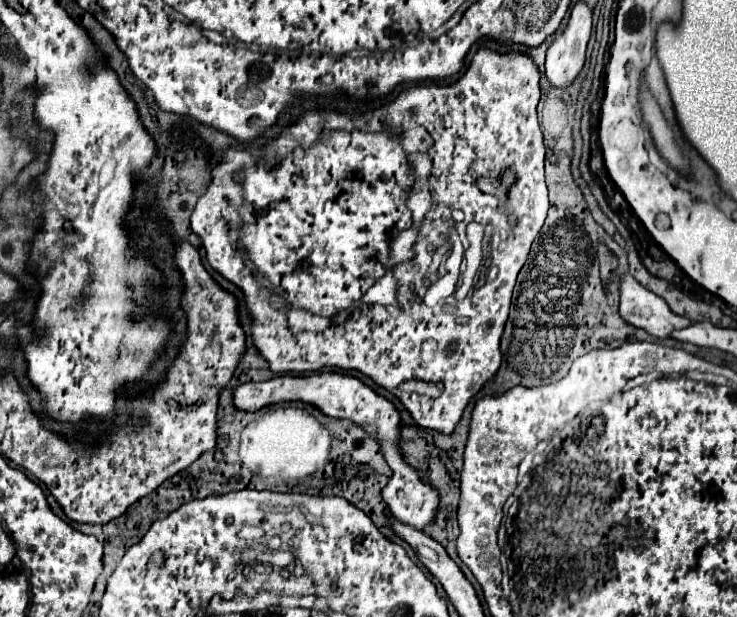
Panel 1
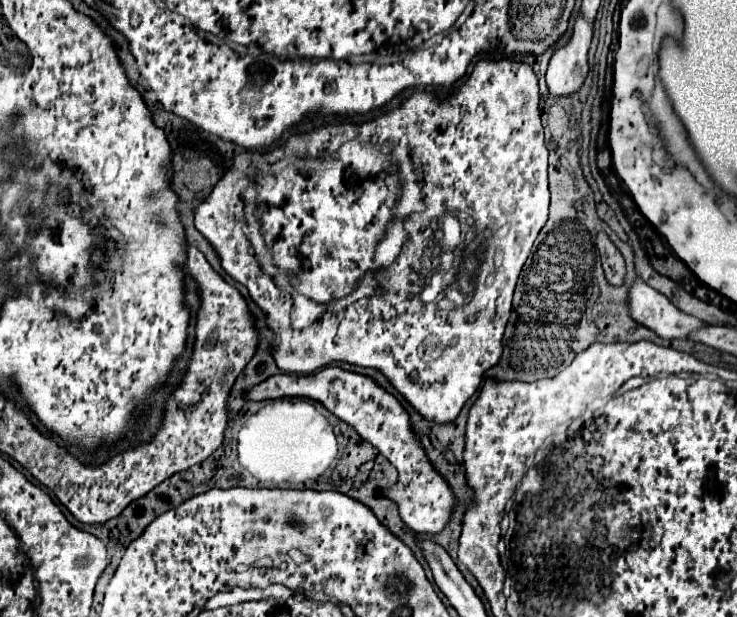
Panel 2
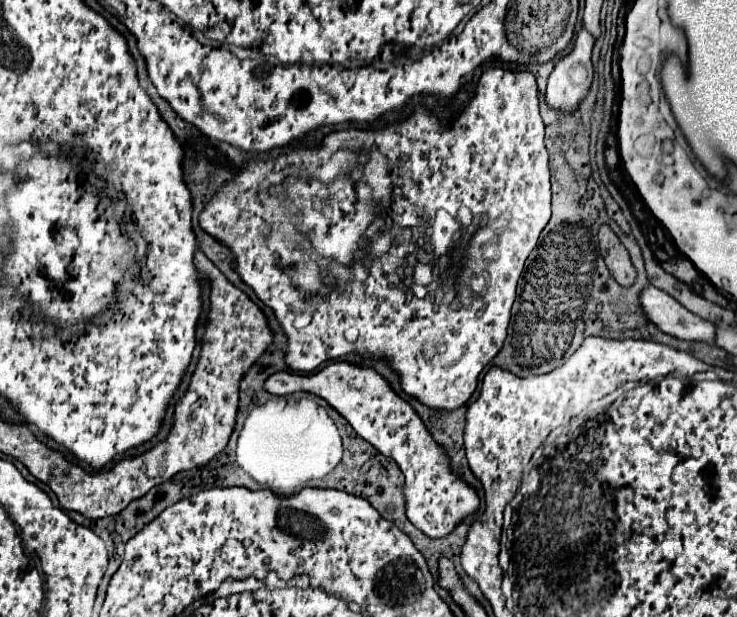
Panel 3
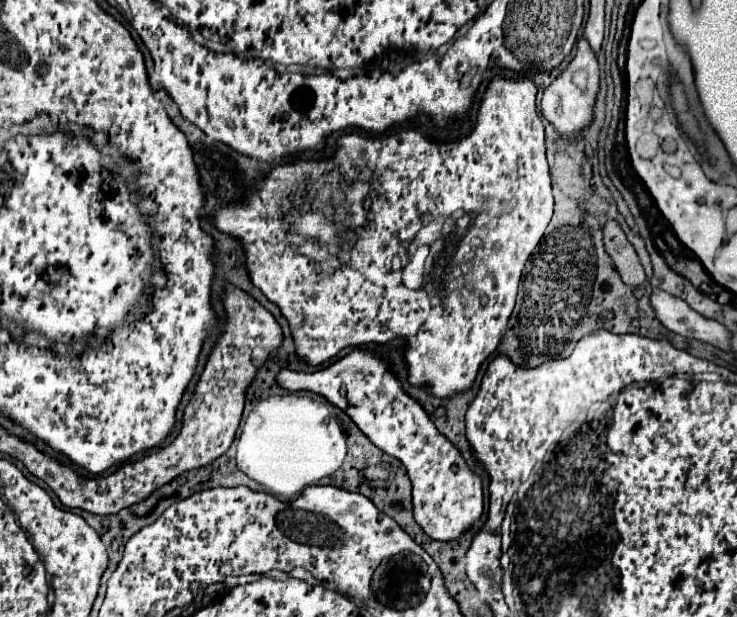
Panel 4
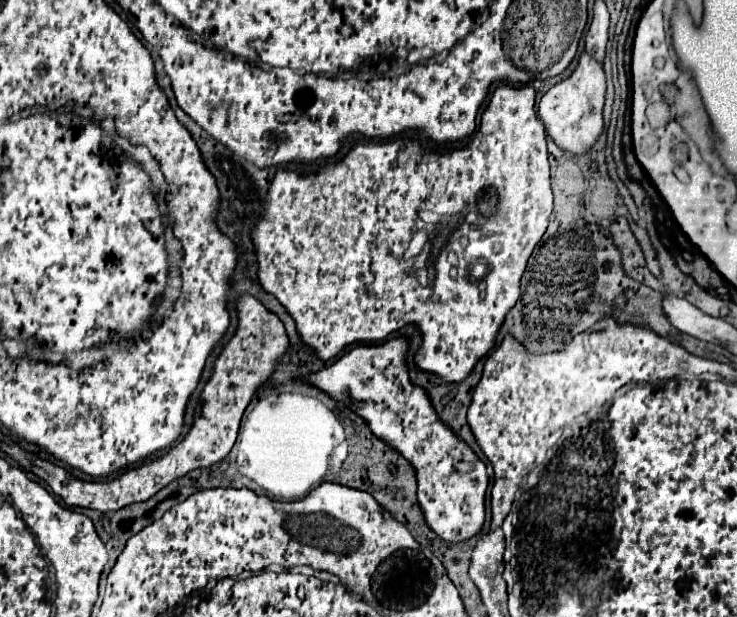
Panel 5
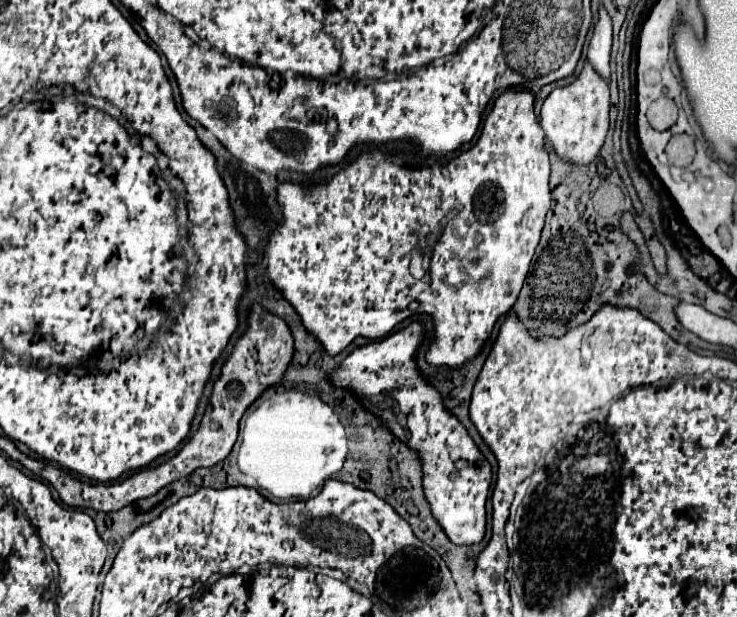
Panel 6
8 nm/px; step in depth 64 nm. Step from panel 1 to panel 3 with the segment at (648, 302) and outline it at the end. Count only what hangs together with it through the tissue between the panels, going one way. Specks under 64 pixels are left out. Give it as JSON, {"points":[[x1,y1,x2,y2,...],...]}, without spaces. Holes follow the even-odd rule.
{"points":[[654,286,644,288,642,306,648,320,652,320,662,332,670,336,682,340,702,340,708,344,716,342,716,324,692,314,670,294]]}

